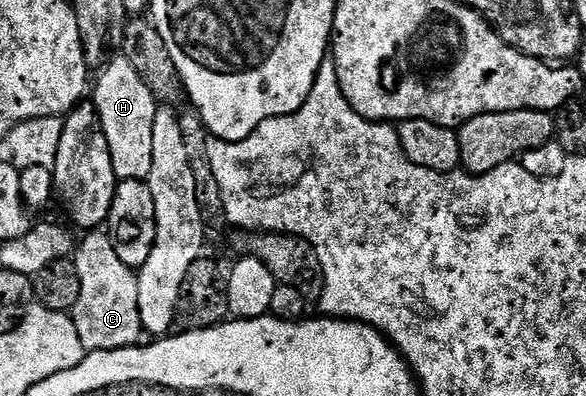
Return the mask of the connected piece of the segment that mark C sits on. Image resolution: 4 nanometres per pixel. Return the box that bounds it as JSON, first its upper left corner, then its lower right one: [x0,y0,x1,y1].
[69,230,144,352]

